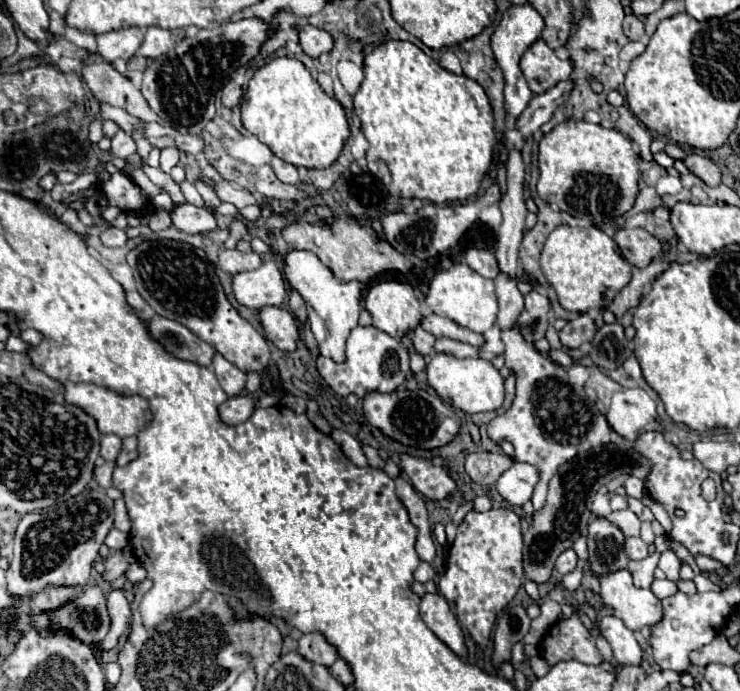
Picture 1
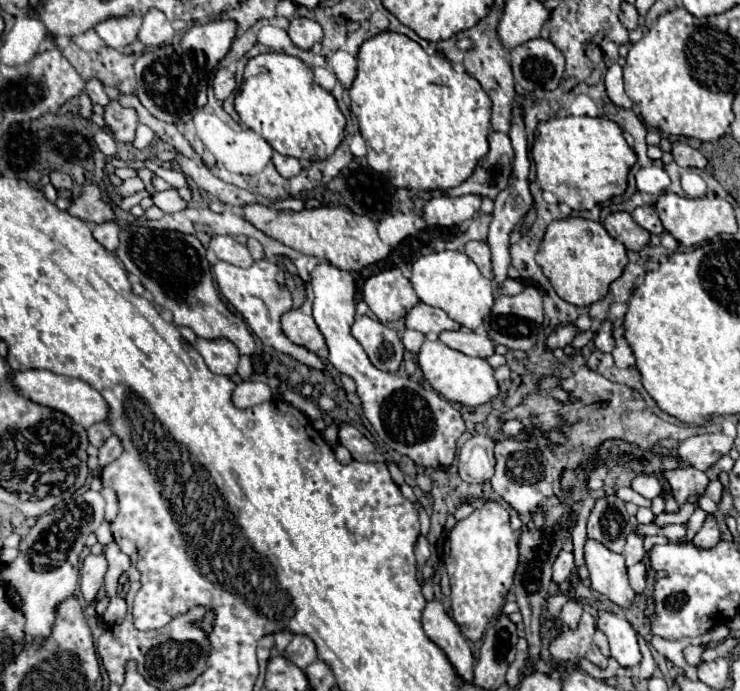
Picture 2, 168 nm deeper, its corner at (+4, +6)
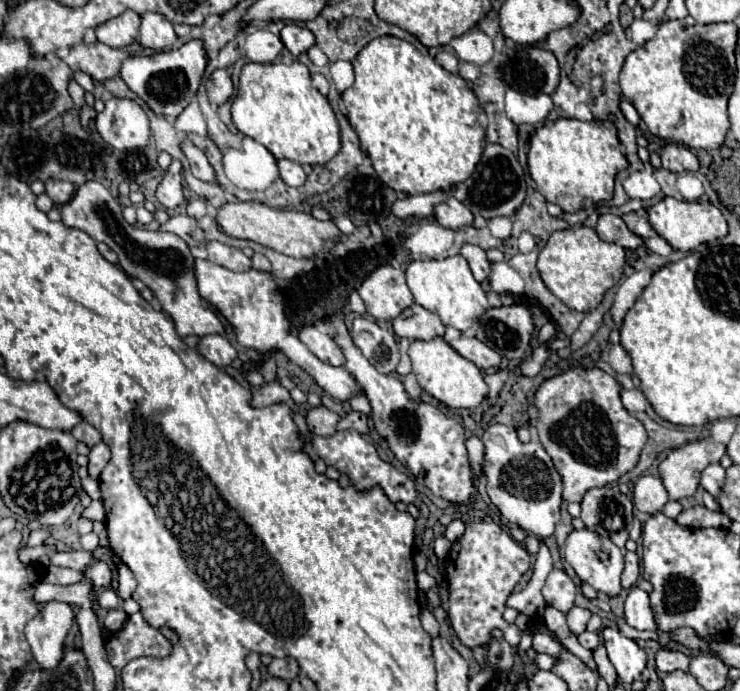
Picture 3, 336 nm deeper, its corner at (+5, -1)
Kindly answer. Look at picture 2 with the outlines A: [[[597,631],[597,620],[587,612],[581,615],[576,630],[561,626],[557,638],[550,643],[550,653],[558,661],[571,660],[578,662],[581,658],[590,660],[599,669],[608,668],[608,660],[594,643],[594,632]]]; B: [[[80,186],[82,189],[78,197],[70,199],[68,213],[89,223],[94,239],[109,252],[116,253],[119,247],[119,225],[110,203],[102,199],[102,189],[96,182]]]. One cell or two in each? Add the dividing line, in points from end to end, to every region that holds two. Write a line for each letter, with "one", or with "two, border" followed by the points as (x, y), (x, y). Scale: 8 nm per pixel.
A: one
B: two, border (117, 224), (115, 222), (104, 222), (92, 223), (90, 225)

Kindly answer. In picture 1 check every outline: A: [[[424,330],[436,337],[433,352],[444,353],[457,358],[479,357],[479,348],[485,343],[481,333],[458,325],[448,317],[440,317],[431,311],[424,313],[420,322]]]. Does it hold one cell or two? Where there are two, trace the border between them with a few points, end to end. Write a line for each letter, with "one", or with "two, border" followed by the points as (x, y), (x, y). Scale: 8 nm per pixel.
A: two, border (436, 338), (453, 338), (478, 348)

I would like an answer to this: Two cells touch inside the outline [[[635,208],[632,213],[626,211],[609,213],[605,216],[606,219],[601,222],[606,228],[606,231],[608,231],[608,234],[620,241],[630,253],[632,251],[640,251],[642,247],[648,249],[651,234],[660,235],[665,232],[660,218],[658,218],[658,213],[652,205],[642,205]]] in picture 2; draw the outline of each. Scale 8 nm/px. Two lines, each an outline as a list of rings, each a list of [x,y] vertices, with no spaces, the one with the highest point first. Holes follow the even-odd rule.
[[[642,205],[635,208],[631,213],[632,218],[640,227],[651,234],[660,235],[665,232],[664,226],[658,218],[658,213],[652,205]]]
[[[618,211],[609,213],[602,221],[602,225],[608,231],[608,234],[615,237],[624,248],[630,253],[632,251],[640,251],[642,247],[648,249],[651,233],[640,227],[633,220],[632,214],[626,211]]]

